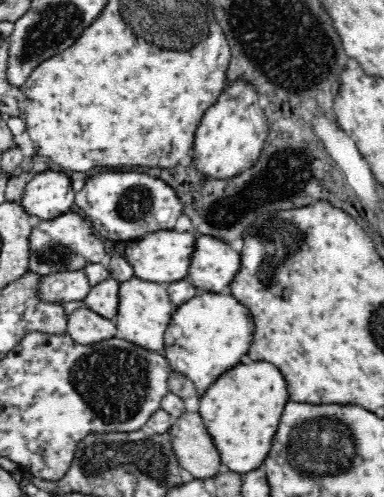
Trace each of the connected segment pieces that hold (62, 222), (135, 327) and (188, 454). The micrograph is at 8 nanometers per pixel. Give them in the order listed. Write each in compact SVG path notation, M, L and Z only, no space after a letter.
M72 211L52 220L35 222L30 239L30 271L49 275L58 270L84 269L90 264L106 261L106 247L100 237L92 233L91 222Z
M131 278L121 283L120 306L114 321L116 337L127 340L146 350L164 354L165 334L169 330L175 308L169 299L166 283L151 283L139 278Z
M198 412L182 413L174 420L169 435L180 464L191 479L216 478L220 474L220 454Z

